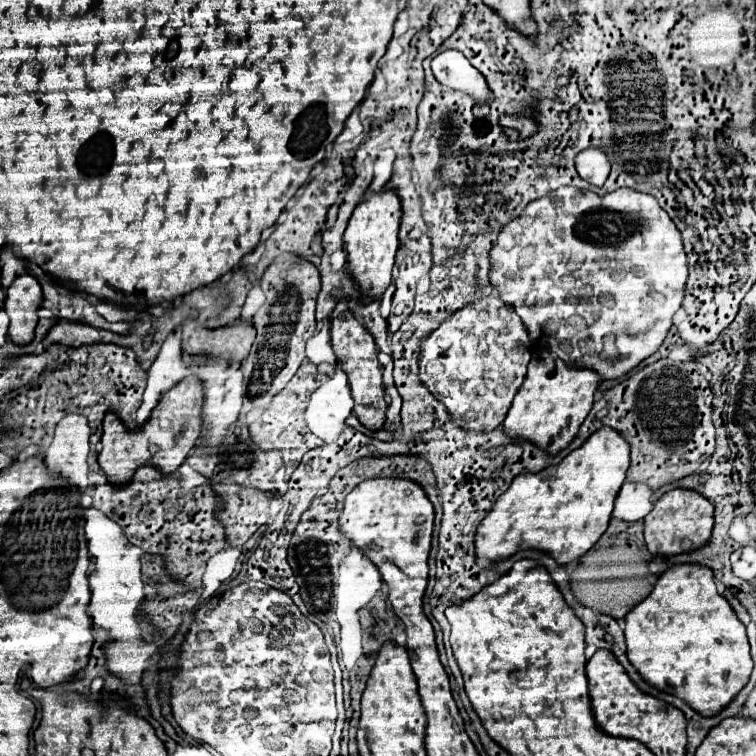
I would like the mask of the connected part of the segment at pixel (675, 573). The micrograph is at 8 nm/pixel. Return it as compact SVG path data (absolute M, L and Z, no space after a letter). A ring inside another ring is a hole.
M678 563L678 565L672 565L668 567L664 573L658 575L658 581L652 589L652 593L640 601L634 609L628 611L628 615L624 617L626 621L626 627L624 627L624 635L626 635L626 645L628 645L628 661L640 671L640 675L654 687L658 689L666 689L670 691L672 695L684 699L692 709L696 709L698 713L702 715L714 715L718 713L722 707L726 707L726 703L730 703L736 693L746 685L750 673L752 673L752 657L750 657L750 645L748 645L748 637L746 637L746 625L738 619L736 611L730 607L730 603L718 593L716 589L716 583L714 583L714 575L712 575L712 569L710 567L702 567L700 563Z

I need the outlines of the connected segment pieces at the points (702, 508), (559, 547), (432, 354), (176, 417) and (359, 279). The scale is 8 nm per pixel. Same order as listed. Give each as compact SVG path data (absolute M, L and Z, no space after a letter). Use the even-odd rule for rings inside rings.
M672 489L664 493L654 509L644 517L644 537L650 553L660 555L676 555L686 549L684 543L690 543L690 549L702 547L712 533L714 525L714 505L694 489Z
M600 427L594 431L582 447L574 449L566 455L558 465L550 465L538 473L522 473L514 477L512 485L506 493L498 497L492 511L484 517L476 531L476 553L480 567L490 567L494 561L506 559L520 549L542 549L548 551L558 563L572 563L582 557L606 531L614 499L626 479L626 471L630 465L630 445L618 431L612 427Z
M490 295L456 311L436 331L432 331L430 337L422 341L420 381L430 389L436 399L446 405L446 409L452 413L460 427L474 431L492 431L504 421L510 403L526 377L526 365L532 357L530 345L532 343L528 331L522 327L522 319L514 311L514 307L506 307L502 299Z
M198 375L190 377L192 379L182 379L170 391L166 391L160 397L158 405L152 409L148 421L134 431L126 431L126 425L118 421L118 415L114 415L114 411L104 415L104 435L98 463L112 483L128 483L136 467L146 463L156 465L162 473L176 471L184 463L202 431L202 381L198 379Z
M394 189L370 191L354 209L348 229L344 233L344 245L348 249L348 267L352 277L362 289L364 301L378 299L392 281L394 255L398 249L398 227L402 215L402 203Z

